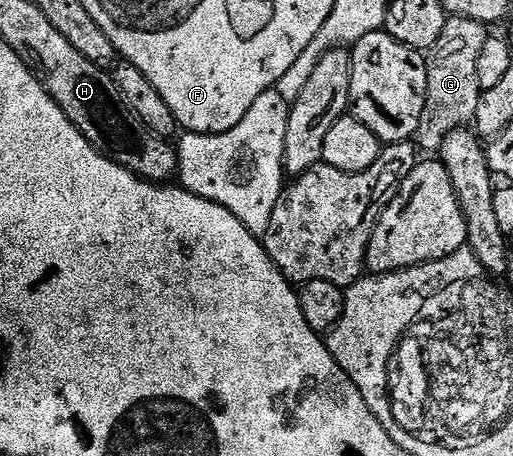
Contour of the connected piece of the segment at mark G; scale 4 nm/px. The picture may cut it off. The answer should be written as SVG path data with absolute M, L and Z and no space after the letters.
M450 16L444 26L444 34L440 34L436 46L426 56L428 94L416 137L417 147L423 153L441 153L442 143L446 141L448 134L475 123L483 93L476 69L480 50L484 50L487 38L487 25L463 16Z

